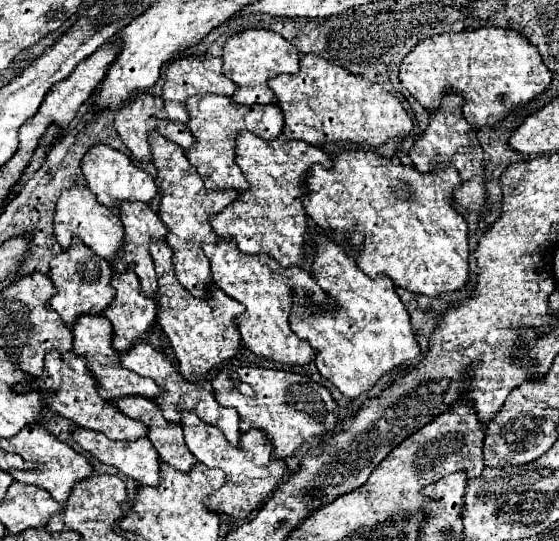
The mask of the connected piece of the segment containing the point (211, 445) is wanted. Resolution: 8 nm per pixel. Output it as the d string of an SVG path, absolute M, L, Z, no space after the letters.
M190 412L182 414L182 428L186 446L196 456L198 462L206 464L208 468L220 468L226 472L226 484L208 498L208 506L212 512L244 520L260 508L260 500L270 492L274 492L274 486L278 486L286 476L286 464L282 460L269 459L272 445L266 434L262 434L260 430L248 430L246 434L242 434L240 436L242 446L234 448L218 428L204 424L196 414Z

